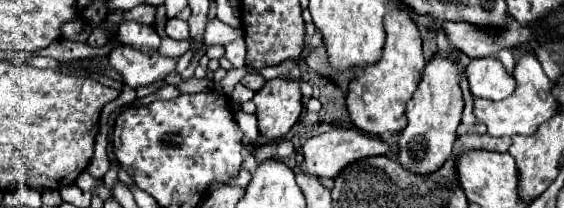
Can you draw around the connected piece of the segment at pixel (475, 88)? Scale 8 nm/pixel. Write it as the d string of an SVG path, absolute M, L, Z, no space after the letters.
M494 57L472 59L466 65L466 79L474 97L482 97L490 101L506 99L516 89L514 77L508 75L502 63Z

